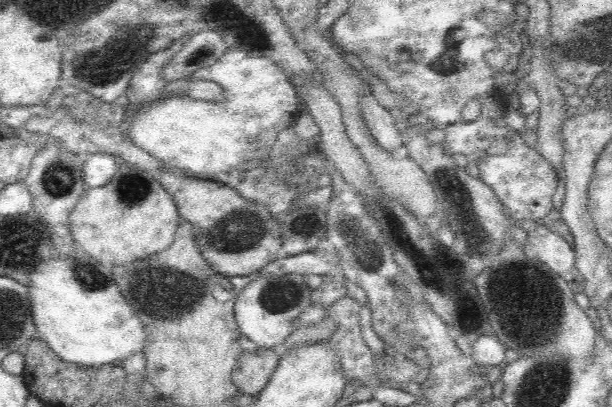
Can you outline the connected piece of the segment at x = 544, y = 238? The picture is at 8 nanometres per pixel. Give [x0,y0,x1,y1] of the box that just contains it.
[525,221,584,295]

